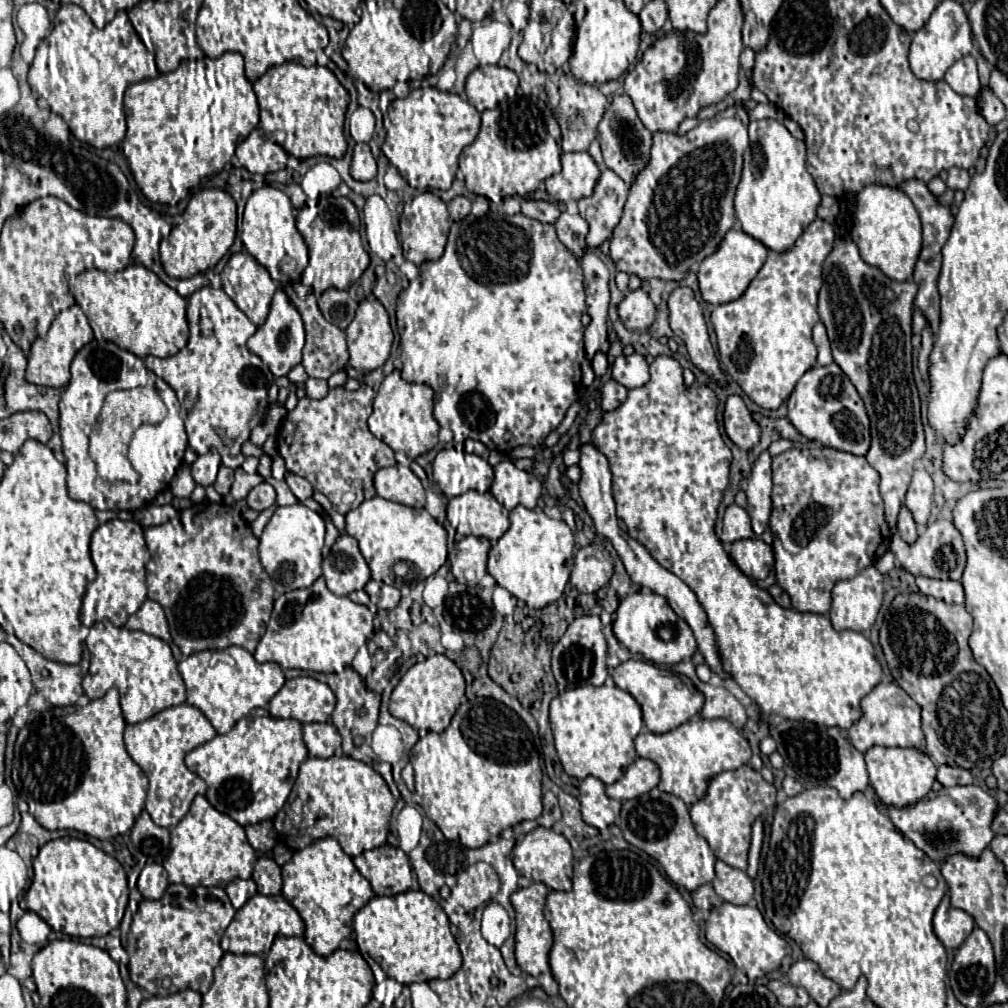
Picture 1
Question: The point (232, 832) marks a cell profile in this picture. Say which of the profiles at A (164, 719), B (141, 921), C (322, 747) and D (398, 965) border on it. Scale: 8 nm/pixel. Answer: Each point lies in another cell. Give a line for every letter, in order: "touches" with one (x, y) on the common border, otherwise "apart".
A: touches (187, 810)
B: touches (196, 885)
C: apart
D: apart

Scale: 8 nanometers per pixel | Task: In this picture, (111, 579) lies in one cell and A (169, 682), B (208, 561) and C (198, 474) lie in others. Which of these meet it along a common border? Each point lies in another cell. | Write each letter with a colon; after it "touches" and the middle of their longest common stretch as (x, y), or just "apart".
A: touches (109, 621)
B: touches (146, 563)
C: apart

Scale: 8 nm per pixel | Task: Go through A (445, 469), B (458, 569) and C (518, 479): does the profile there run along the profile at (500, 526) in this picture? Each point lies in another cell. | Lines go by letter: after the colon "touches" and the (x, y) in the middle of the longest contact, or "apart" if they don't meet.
A: touches (468, 491)
B: touches (478, 536)
C: touches (498, 501)

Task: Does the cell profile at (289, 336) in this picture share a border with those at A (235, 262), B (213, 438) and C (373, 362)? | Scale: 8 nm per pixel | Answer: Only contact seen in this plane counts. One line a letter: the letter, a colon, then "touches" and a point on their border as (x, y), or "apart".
A: touches (269, 306)
B: touches (257, 355)
C: apart

